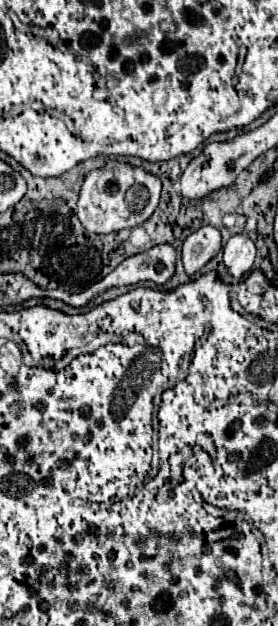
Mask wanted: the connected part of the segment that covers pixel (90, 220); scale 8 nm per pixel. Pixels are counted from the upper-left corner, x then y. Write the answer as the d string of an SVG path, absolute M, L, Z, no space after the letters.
M109 158L107 164L99 170L91 170L81 186L77 216L85 230L95 234L111 234L123 228L133 228L145 222L159 204L161 180L157 174L145 170L143 166L131 166Z

